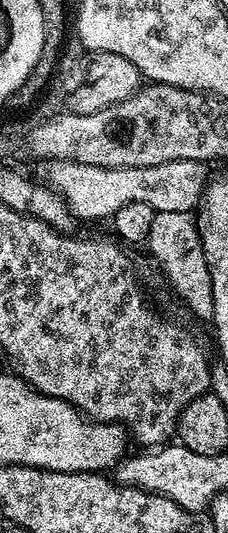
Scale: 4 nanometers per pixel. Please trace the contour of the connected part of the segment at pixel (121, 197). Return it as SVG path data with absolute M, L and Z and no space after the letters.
M178 160L142 168L98 168L81 162L49 161L47 185L68 205L68 213L80 218L111 219L126 204L150 204L156 213L195 211L210 181L209 167L194 160Z

